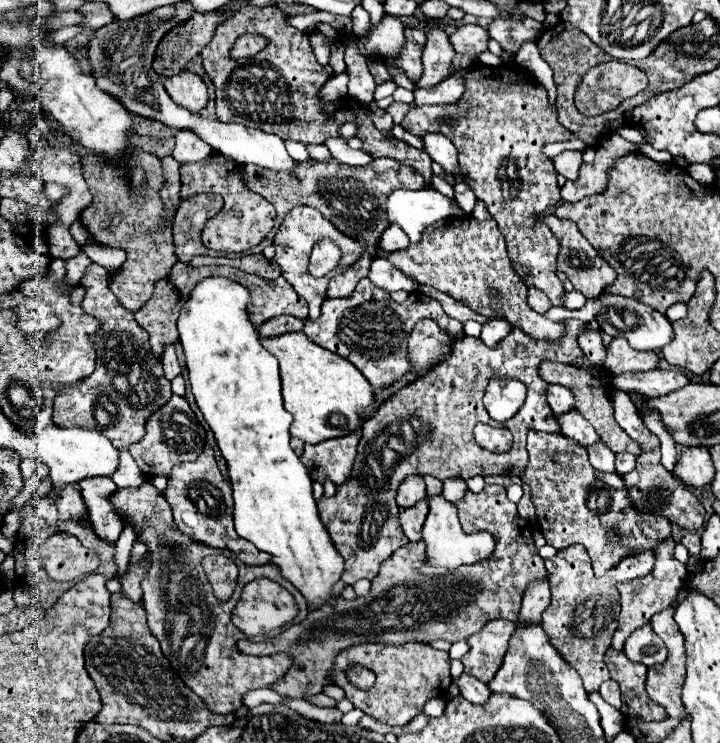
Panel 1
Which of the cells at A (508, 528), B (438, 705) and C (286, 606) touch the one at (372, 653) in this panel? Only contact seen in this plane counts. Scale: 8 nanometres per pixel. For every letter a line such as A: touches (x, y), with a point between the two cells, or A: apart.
A: touches (370, 642)
B: touches (432, 698)
C: apart

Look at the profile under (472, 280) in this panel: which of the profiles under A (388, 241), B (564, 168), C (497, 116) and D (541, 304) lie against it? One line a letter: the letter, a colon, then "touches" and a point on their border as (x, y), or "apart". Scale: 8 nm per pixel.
A: touches (393, 251)
B: apart
C: touches (508, 253)
D: touches (529, 304)

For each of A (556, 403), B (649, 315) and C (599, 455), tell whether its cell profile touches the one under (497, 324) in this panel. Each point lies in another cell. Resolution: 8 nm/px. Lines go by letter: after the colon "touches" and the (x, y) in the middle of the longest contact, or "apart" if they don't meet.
A: apart
B: apart
C: apart

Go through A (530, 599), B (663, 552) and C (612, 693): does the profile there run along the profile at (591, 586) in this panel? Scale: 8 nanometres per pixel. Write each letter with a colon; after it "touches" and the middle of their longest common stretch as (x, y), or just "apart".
A: touches (550, 599)
B: touches (619, 594)
C: touches (602, 683)

